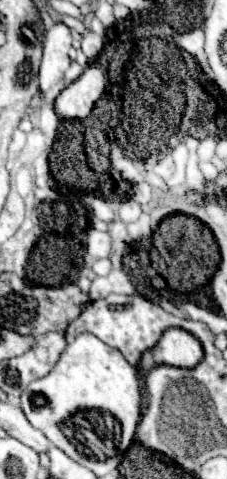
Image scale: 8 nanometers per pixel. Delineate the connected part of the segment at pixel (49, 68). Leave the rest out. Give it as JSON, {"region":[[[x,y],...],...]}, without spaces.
{"region":[[[56,24],[48,28],[44,40],[44,56],[40,64],[40,92],[48,92],[64,78],[64,72],[70,66],[68,58],[70,46],[72,34],[66,24]]]}

